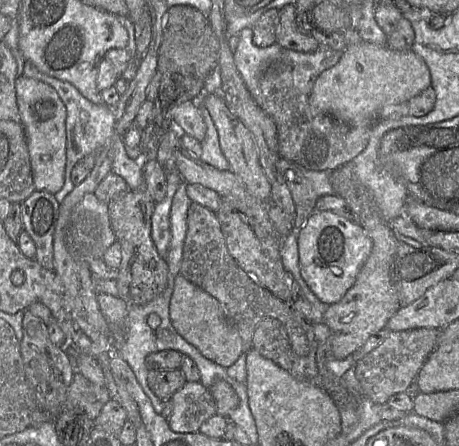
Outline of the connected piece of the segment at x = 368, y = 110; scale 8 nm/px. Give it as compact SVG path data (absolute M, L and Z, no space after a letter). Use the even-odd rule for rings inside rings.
M362 41L348 46L336 65L319 74L309 104L313 114L325 114L353 127L372 126L382 108L405 102L428 87L429 69L412 50L398 51Z

